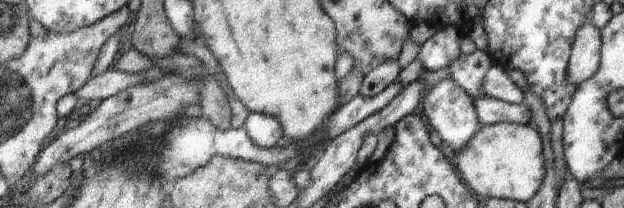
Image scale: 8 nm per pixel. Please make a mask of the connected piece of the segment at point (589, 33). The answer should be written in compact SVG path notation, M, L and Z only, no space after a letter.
M591 20L585 21L571 42L567 60L567 83L579 85L589 77L593 77L599 69L600 37L599 31L591 25Z

